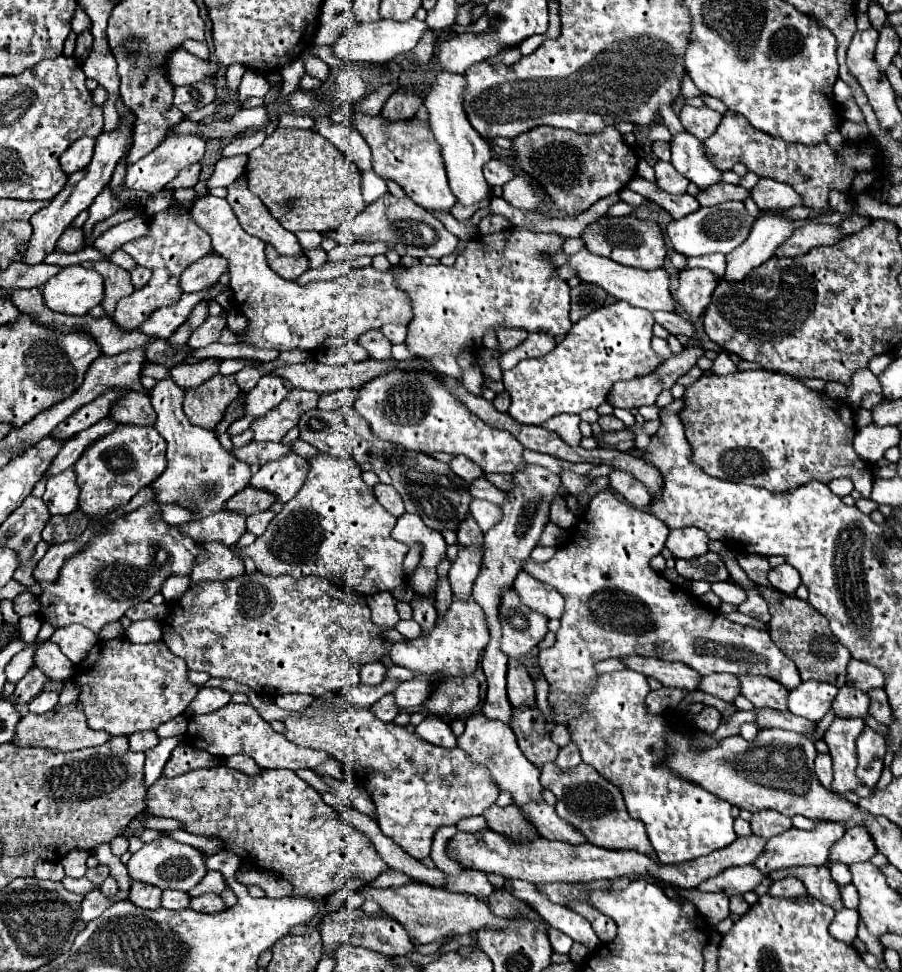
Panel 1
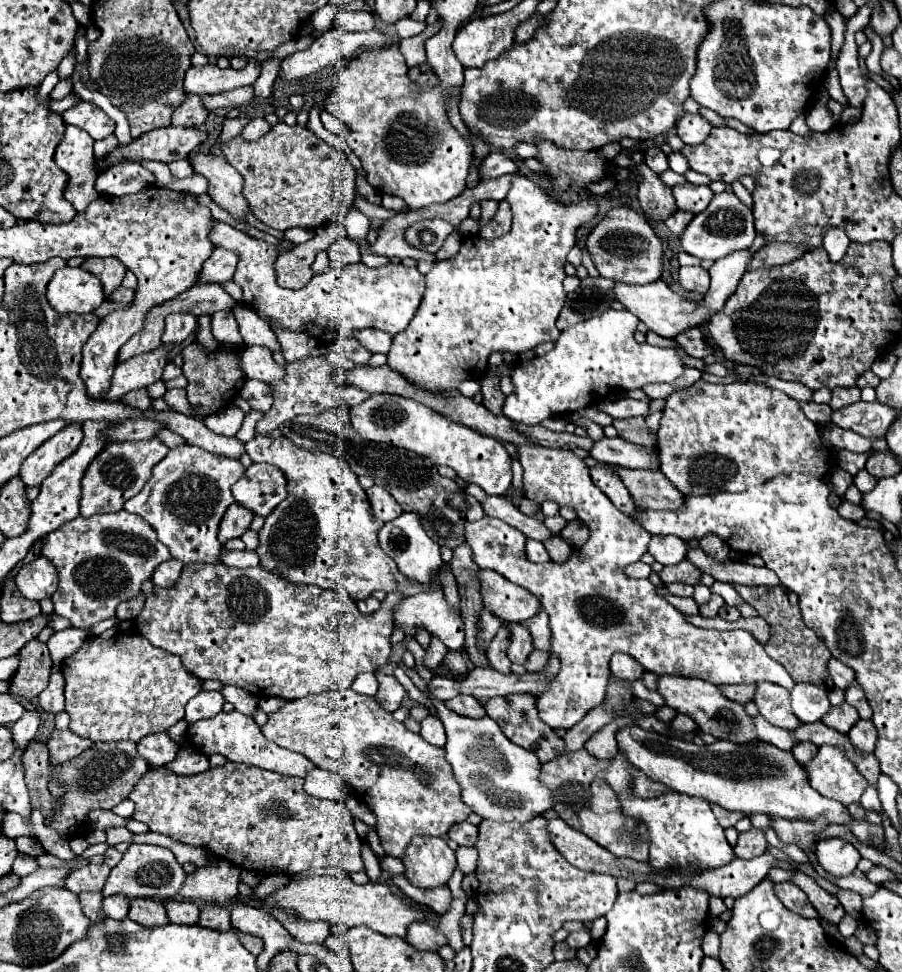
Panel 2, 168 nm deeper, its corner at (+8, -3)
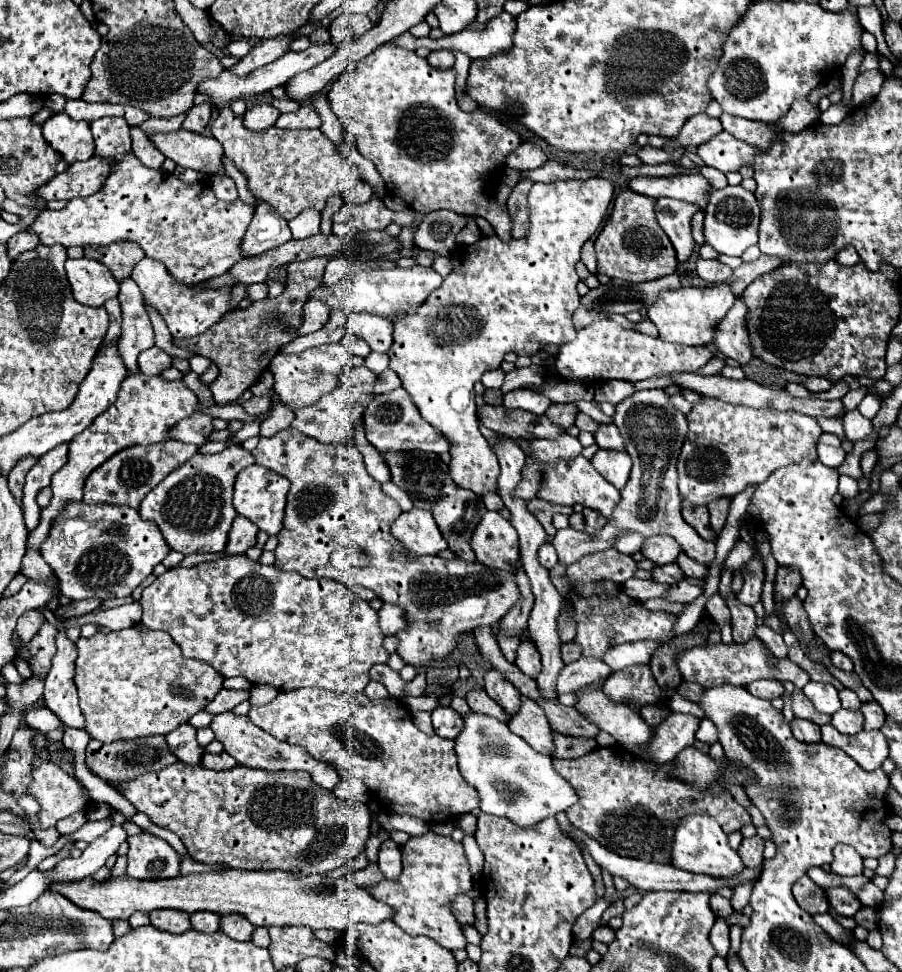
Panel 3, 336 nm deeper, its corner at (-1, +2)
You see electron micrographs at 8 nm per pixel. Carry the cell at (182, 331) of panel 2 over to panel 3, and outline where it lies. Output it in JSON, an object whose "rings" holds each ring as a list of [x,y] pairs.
{"rings":[[[143,257],[135,267],[131,277],[137,281],[146,303],[159,311],[163,321],[167,323],[173,337],[193,337],[205,333],[211,325],[219,323],[231,311],[231,287],[219,289],[197,289],[191,285],[177,283],[167,267],[155,259]]]}

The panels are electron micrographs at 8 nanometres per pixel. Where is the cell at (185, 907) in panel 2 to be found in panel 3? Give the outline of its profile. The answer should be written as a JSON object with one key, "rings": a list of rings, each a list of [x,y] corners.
{"rings":[[[193,913],[191,915],[191,925],[195,931],[201,931],[201,933],[217,933],[219,931],[219,919],[221,917],[215,917],[215,913]]]}

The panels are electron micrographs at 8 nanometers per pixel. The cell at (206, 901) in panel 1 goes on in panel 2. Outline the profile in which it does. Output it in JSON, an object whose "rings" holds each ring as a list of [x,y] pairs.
{"rings":[[[202,904],[200,906],[200,926],[214,928],[214,930],[228,930],[230,924],[230,910],[228,906],[216,906],[216,904]]]}

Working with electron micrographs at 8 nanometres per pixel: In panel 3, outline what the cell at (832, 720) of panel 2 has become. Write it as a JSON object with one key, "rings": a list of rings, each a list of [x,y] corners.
{"rings":[[[839,709],[835,715],[833,715],[833,721],[831,725],[843,733],[843,735],[855,735],[863,729],[863,715],[861,711],[849,711],[849,709]]]}

